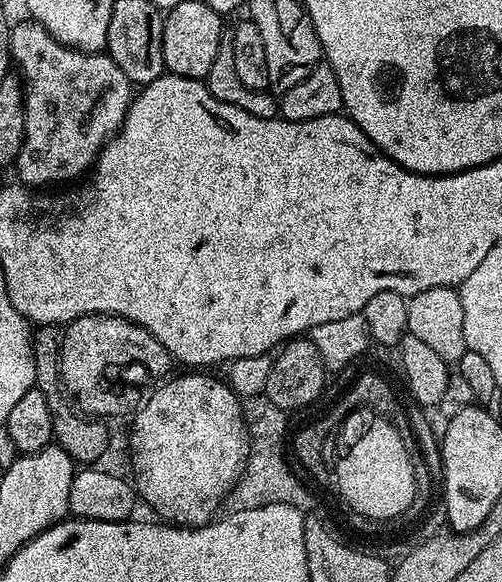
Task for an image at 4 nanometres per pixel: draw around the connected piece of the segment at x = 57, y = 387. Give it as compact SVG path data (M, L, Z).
M38 326L33 331L34 359L36 360L36 389L44 392L48 408L52 412L53 441L78 464L98 464L110 446L110 430L105 421L87 416L76 409L75 403L64 393L62 380L59 377L59 354L62 337L58 326Z

